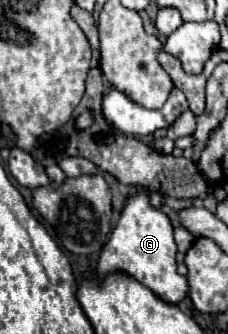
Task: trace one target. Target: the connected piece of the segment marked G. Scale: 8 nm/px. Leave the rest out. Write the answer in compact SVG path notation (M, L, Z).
M139 191L125 199L117 227L113 229L109 241L101 251L97 275L105 277L107 273L113 271L125 271L127 275L135 277L139 283L147 285L163 301L179 303L187 295L189 285L187 279L177 273L175 253L177 253L177 245L173 239L173 225L169 217L149 203L149 195L145 191Z

